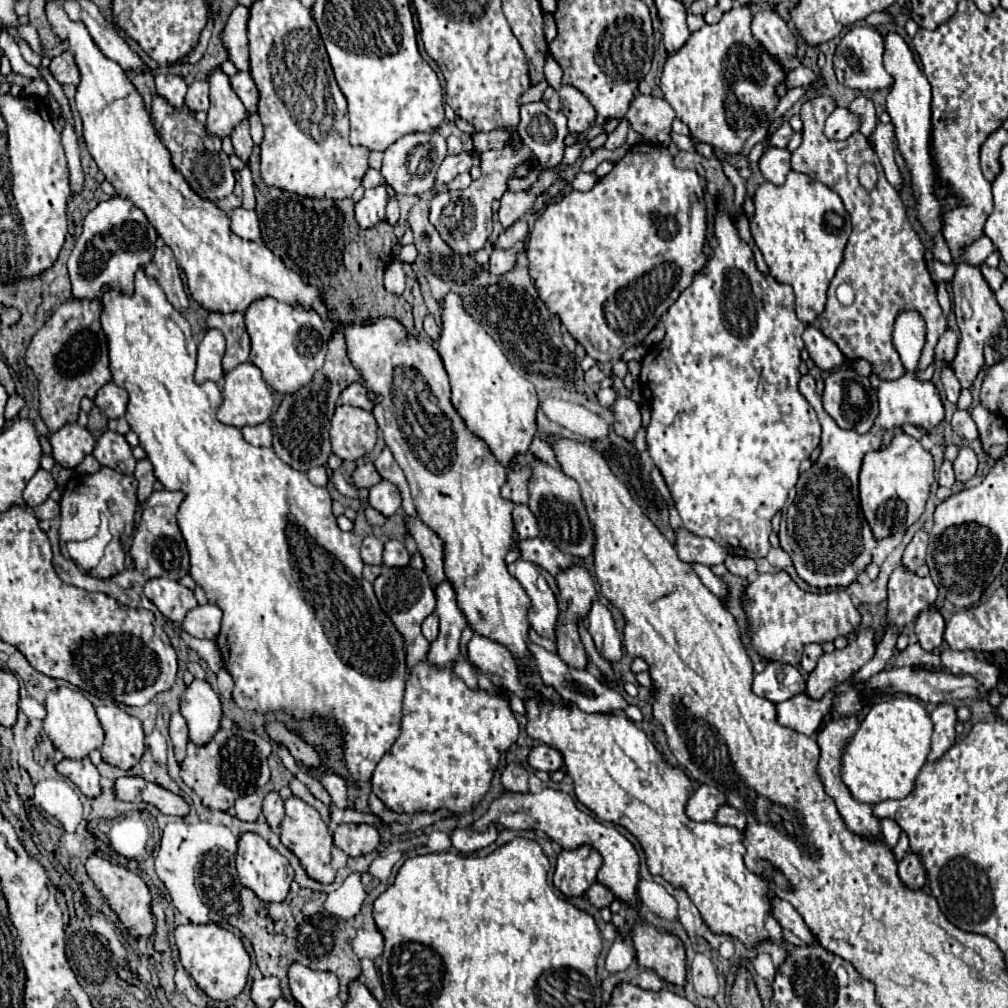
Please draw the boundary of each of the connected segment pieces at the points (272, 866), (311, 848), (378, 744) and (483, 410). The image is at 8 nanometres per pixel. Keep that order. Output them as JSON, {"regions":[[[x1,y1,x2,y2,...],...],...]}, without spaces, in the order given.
{"regions":[[[243,833,239,839,239,851,237,851,237,873,243,887,251,889,263,903,277,903,283,901,289,893,289,885,293,881,293,869,289,861,269,847,265,839,261,839,257,833]],[[289,797,289,799,285,801,285,817,283,817,279,829,281,829,281,833,279,833,279,835,281,835,281,843,283,843,291,853,297,855,297,859,299,859,301,867,305,869,305,873,307,873,311,879,315,879,315,881,319,881,319,883,323,883,323,885,333,883,333,879,335,879,335,869,331,867,331,847,333,847,333,839,331,839,331,835,329,835,327,825,325,825,323,819,321,819,321,815,319,815,311,805,307,805,303,799,299,799,299,797]],[[143,269,137,271,135,275,135,291,133,295,125,295,121,291,115,291,111,287,103,287,99,295,101,303,101,329,107,337,107,347,109,347,109,369,113,375,113,383,119,387,125,387,129,393,129,403,127,403,127,413,125,419,129,427,137,433,139,445,145,449,147,459,153,465,155,477,163,483,165,489,179,489,187,497,179,507,177,513,177,523,179,529,187,541,187,549,191,555,191,577,193,581,205,591,207,601,211,605,217,605,223,611,223,621,221,621,221,633,217,637,217,645,221,647,221,657,223,657,223,667,229,671,233,681,237,681,237,689,233,689,233,699,237,695,237,705,243,709,253,709,253,711,263,711,263,713,273,713,273,711,289,711,293,717,327,717,335,719,339,727,345,729,345,761,347,767,357,781,357,785,365,785,365,781,371,779,375,765,379,763,381,755,391,749,395,743,395,733,399,733,399,709,403,701,403,691,405,691,405,679,407,679,407,665,405,665,405,643,401,633,395,629,391,619,379,609,377,597,373,593,373,587,369,581,363,579,361,569,363,561,359,557,359,547,361,547,361,537,355,533,345,533,337,527,335,517,331,513,331,495,327,487,317,487,313,485,305,473,299,473,297,469,291,469,287,463,283,463,277,453,271,447,255,447,247,441,243,441,241,429,223,425,217,421,217,409,221,405,221,391,215,381,205,381,203,385,195,383,195,357,197,357,197,345,193,341,191,325,187,319,167,301,163,289,153,277,147,277]],[[449,293,441,307,443,331,437,351,451,379,451,403,459,417,463,417,467,429,487,445,495,461,509,467,517,455,529,451,537,431,535,413,539,401,535,387,511,367,501,347,469,313,465,313,459,295]]]}

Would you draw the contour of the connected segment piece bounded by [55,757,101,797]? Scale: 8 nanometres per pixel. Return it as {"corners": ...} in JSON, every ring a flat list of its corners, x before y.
{"corners":[[89,757,81,759,81,761,71,761,71,759,63,759,61,763,55,765,55,769,69,777,75,787,85,795,85,797,99,797,101,795,101,787,99,787,99,771,95,769,95,765,89,761]]}

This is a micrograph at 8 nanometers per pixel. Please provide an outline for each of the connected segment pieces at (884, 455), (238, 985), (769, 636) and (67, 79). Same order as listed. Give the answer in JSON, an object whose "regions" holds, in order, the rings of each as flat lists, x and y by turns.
{"regions":[[[897,435,887,449,867,453,859,473,859,501,875,539,905,533,925,511,929,489,933,485,933,457,921,443,909,435]],[[215,923,179,925,173,935,175,935,177,949,179,949,181,965,195,979,199,989,205,991,207,997,227,1001,227,999,237,997,245,989,251,959,239,937,235,937,231,931,227,931]],[[759,573,753,583,749,583,743,591,743,609,747,615,747,623,749,623,749,637,751,637,751,645,753,649,765,657,767,661,777,661,777,663,787,663,787,665,799,665,801,663,801,655,803,649,809,643,827,643,833,641,839,635,849,637,851,633,857,631,859,623,861,623,861,613,857,611,855,603,851,601,849,593,845,589,837,589,831,593,807,593,803,589,797,587,797,583,785,573]],[[63,51,61,55,55,55,51,59,49,71,61,85,77,85,79,83,79,69,77,69,75,59,69,51]]]}

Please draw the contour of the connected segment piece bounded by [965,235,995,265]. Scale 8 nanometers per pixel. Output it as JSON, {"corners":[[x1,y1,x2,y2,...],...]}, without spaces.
{"corners":[[983,235,981,239,977,239,977,241,971,245,971,257,973,257,975,261,965,261,965,263,981,265,993,251,995,251,995,245,991,243,991,239,989,239,987,235]]}

